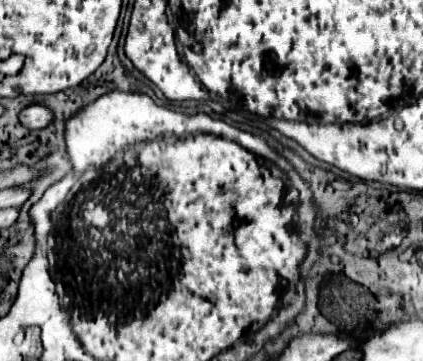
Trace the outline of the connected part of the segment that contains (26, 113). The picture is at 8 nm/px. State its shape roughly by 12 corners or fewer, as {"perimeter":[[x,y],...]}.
{"perimeter":[[41,104],[19,112],[19,122],[31,130],[45,128],[53,114]]}

